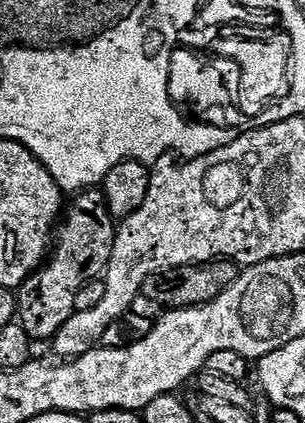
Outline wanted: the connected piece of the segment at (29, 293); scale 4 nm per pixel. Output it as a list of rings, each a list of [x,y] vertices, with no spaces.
[[[82,190],[72,197],[73,205],[68,205],[63,219],[55,232],[55,243],[51,248],[51,255],[46,259],[37,271],[32,272],[21,287],[16,289],[17,315],[16,319],[20,326],[27,332],[29,339],[34,342],[52,341],[53,337],[59,334],[67,320],[78,311],[75,306],[75,297],[79,290],[87,286],[87,282],[100,280],[108,270],[111,262],[112,248],[115,246],[118,225],[113,216],[109,213],[109,207],[105,204],[105,193],[101,190]]]

